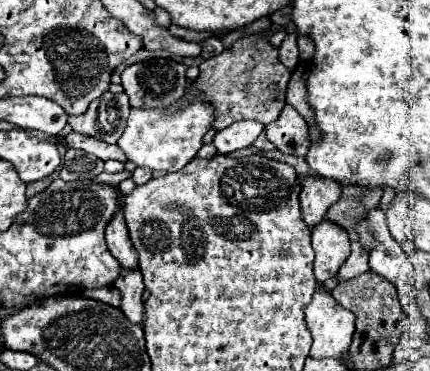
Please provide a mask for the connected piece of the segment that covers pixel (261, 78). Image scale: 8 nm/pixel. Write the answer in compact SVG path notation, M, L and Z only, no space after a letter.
M250 35L236 41L220 55L202 61L198 69L200 75L196 77L196 83L186 99L204 99L214 103L212 107L216 111L216 119L212 121L212 129L216 131L242 119L254 119L268 125L280 115L286 103L284 97L291 71L278 61L278 49L272 47L262 35Z

